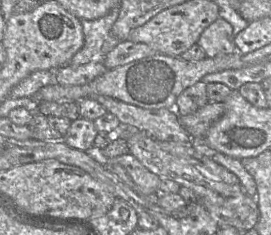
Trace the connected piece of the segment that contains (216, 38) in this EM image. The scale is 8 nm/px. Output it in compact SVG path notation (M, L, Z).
M219 17L203 31L197 45L213 58L237 52L234 38L232 25Z

